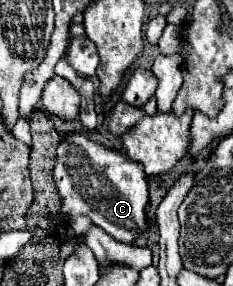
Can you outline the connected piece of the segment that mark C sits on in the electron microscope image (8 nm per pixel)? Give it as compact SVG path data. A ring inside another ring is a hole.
M69 135L57 147L57 163L53 169L59 195L63 197L61 217L87 215L103 227L113 239L135 245L137 237L149 231L145 207L149 203L147 175L139 163L129 161L123 153L109 151L103 145L89 141L87 135Z

